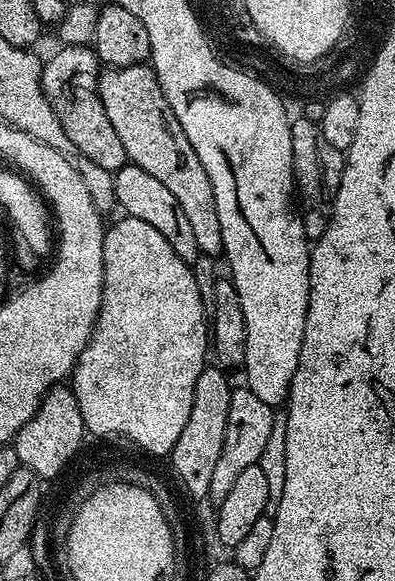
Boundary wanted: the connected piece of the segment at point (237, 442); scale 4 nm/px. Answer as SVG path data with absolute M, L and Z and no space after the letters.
M240 385L233 390L230 397L230 413L226 417L226 441L222 441L222 457L218 457L218 466L214 469L208 499L213 504L220 504L230 493L235 479L250 465L260 462L263 450L270 441L271 427L274 425L274 408L266 405L266 401L254 397L254 393L247 385Z

